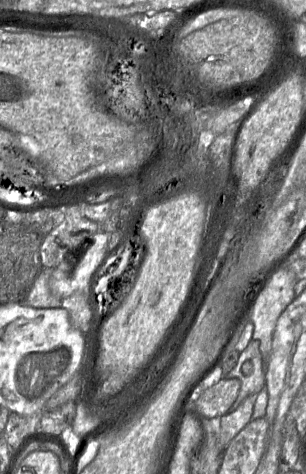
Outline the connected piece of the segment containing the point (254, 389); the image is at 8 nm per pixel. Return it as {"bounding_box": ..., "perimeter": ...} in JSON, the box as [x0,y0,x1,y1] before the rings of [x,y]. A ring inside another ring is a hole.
{"bounding_box":[224,339,265,411],"perimeter":[[[252,339],[240,353],[238,362],[233,370],[224,378],[240,380],[238,396],[229,411],[235,411],[248,396],[258,394],[265,386],[264,361],[260,343]]]}

